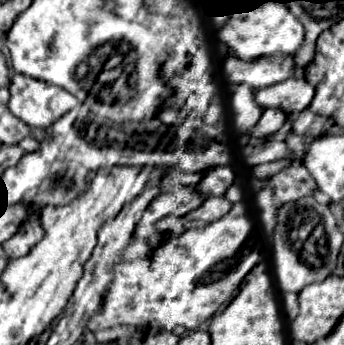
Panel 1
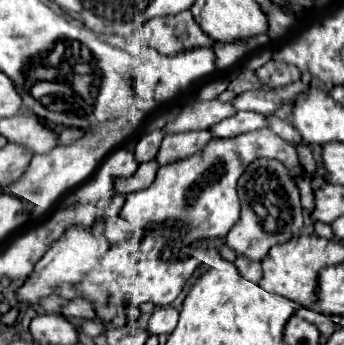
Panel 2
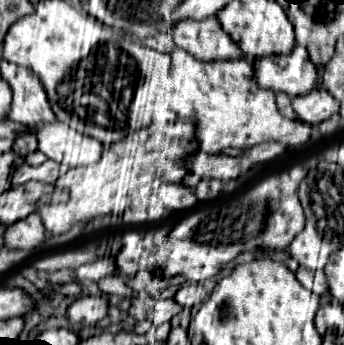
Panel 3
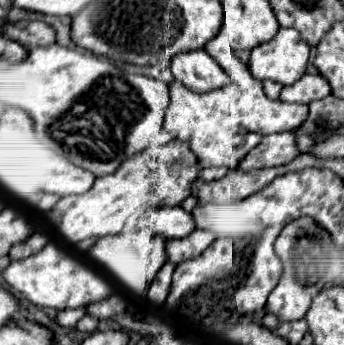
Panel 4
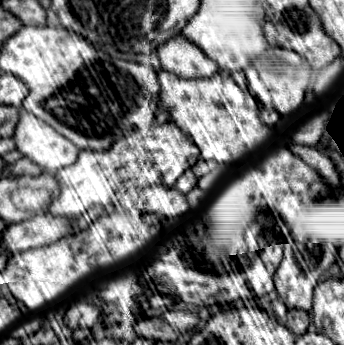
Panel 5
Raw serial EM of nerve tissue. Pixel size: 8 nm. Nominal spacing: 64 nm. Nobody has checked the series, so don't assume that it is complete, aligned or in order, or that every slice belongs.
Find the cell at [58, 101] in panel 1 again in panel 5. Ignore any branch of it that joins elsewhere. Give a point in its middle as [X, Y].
[9, 91]

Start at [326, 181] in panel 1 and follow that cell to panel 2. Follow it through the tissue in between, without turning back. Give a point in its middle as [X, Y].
[316, 118]

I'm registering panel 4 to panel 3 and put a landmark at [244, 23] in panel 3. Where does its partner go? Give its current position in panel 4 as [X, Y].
[235, 20]

